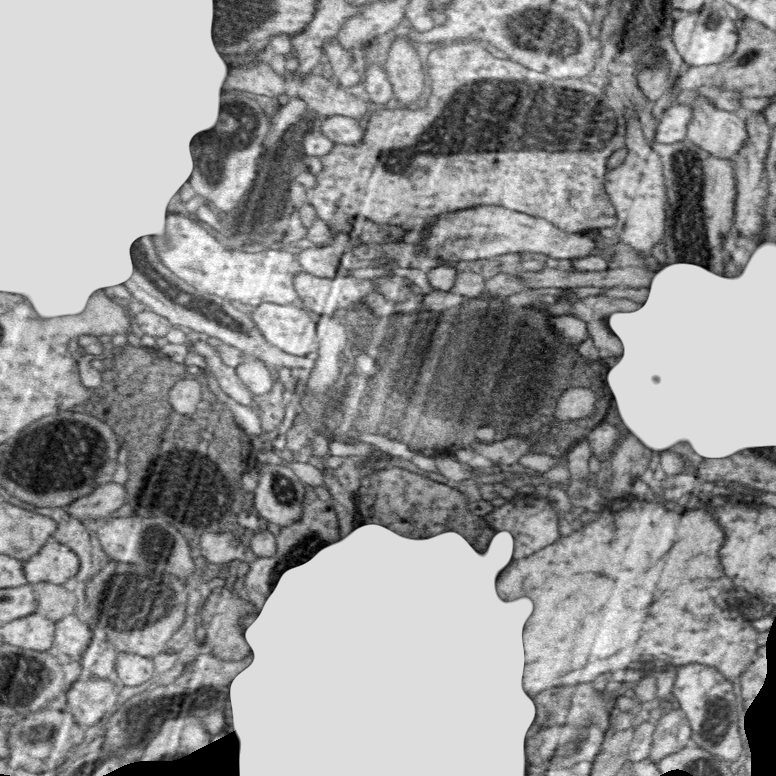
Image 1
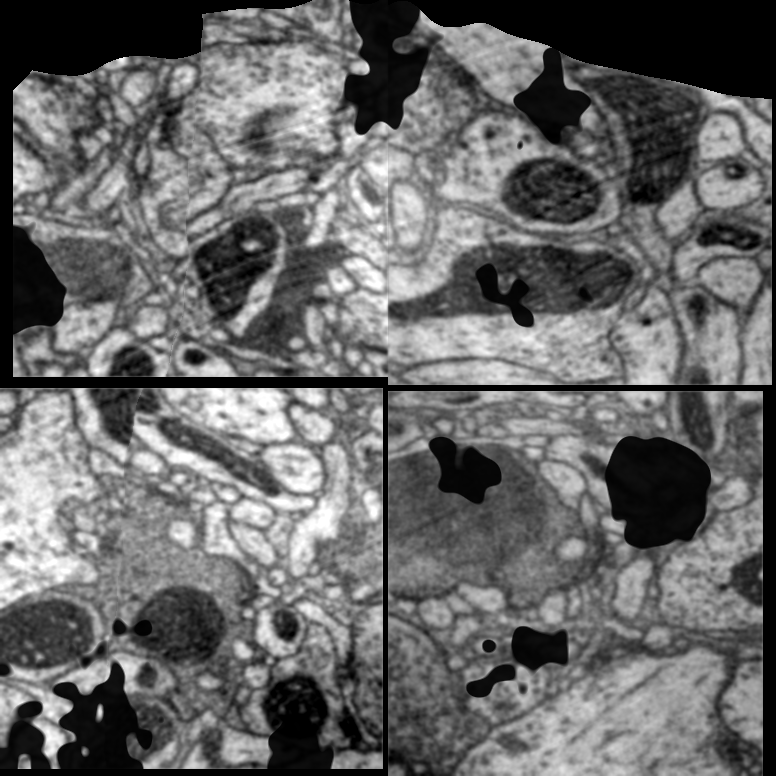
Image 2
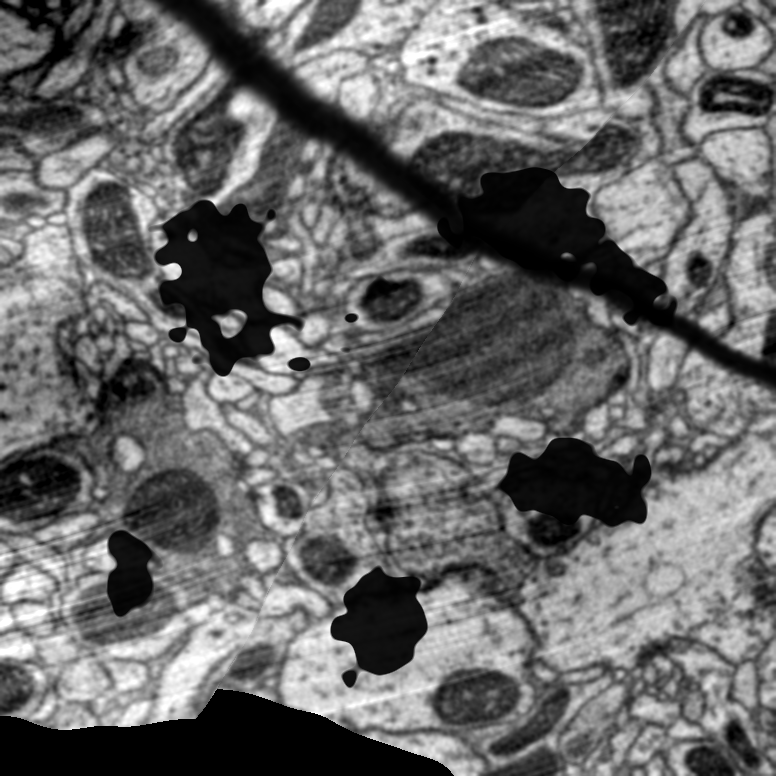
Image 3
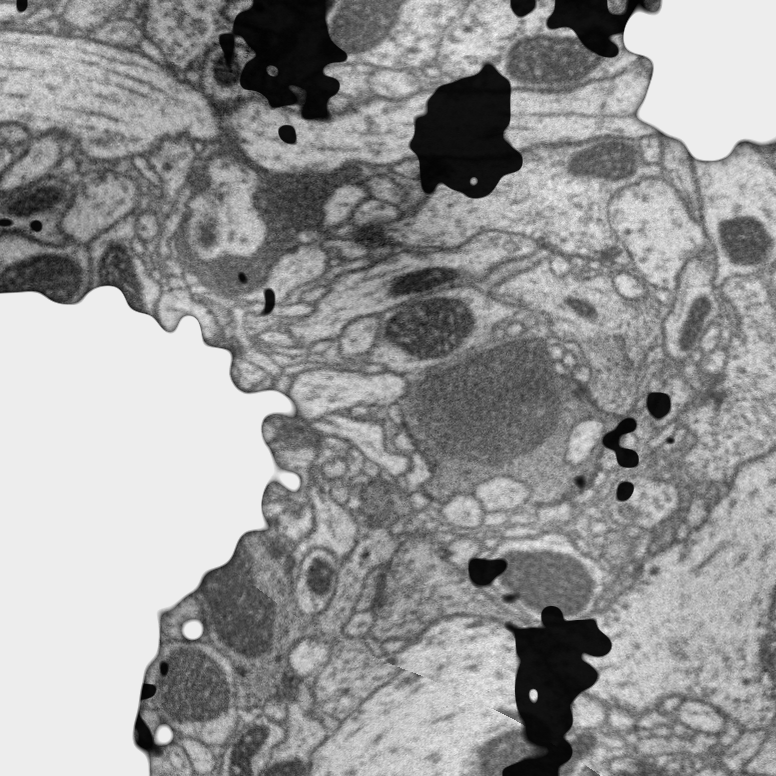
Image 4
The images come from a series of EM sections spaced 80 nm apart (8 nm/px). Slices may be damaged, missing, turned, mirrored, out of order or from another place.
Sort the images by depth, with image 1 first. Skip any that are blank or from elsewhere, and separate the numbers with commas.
1, 2, 3, 4

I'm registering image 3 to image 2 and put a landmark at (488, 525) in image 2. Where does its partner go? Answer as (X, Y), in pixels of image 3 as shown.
(527, 364)

